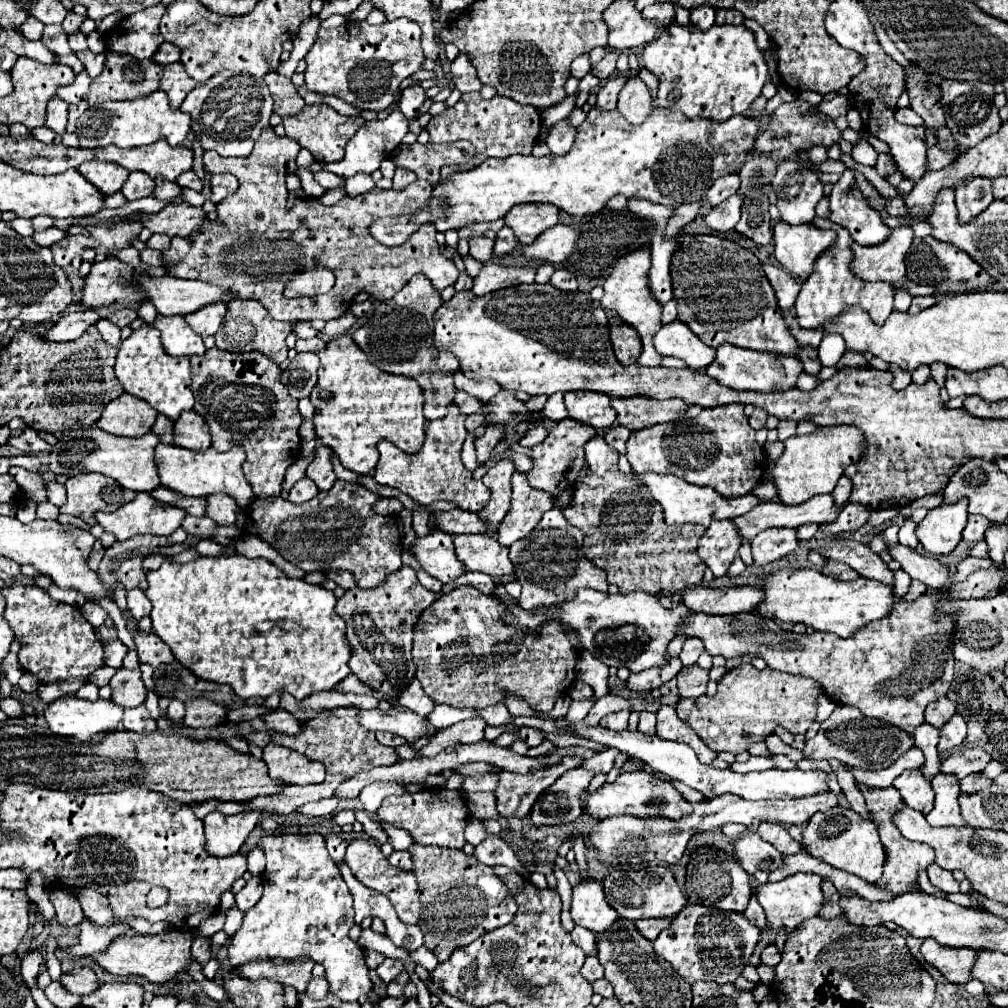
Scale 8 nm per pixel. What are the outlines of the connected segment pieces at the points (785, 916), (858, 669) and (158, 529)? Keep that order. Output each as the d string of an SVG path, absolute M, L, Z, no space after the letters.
M796 873L790 875L778 883L764 883L760 887L756 887L756 899L762 905L766 919L768 919L768 929L772 939L776 939L778 931L784 927L786 937L790 935L790 931L796 931L806 919L816 917L822 909L824 903L824 893L820 889L822 877L814 875L814 873Z
M968 557L964 559L956 573L952 575L952 587L948 593L928 593L922 595L916 601L900 601L886 619L880 619L878 623L868 623L862 627L862 631L856 631L854 635L842 639L836 637L834 633L792 633L784 631L778 627L774 621L762 619L756 613L738 613L738 615L726 615L726 617L714 617L706 613L690 613L690 619L682 625L682 631L678 635L684 637L698 637L704 643L704 649L714 657L722 655L726 659L738 657L738 655L754 655L762 657L768 667L786 671L792 675L802 675L802 677L812 677L818 681L824 689L824 693L840 703L840 705L854 705L858 707L864 715L874 717L874 719L884 719L888 723L894 723L896 727L904 729L906 733L914 733L918 725L924 723L924 709L928 703L934 699L940 699L948 693L950 683L952 683L952 673L954 673L954 655L952 655L952 619L944 617L936 621L936 607L940 601L946 599L982 599L990 591L1002 593L1006 589L1006 569L998 569L990 559L978 559L978 557Z
M136 493L136 497L114 513L96 513L98 525L112 533L118 541L126 541L134 535L170 535L182 525L186 511L172 505L162 505L148 493Z

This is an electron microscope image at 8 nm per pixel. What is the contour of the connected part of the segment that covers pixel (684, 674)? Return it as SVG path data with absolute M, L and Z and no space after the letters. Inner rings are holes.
M692 665L688 669L682 669L678 673L678 691L680 691L680 697L700 697L706 693L706 685L710 681L708 677L710 671L706 669L700 669L698 665Z

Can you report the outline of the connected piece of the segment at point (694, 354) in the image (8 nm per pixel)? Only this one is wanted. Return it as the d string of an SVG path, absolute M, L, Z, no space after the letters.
M680 321L662 325L662 329L654 337L654 347L660 355L682 359L686 363L686 367L690 367L694 371L706 369L712 363L712 359L716 359L716 349L704 345Z

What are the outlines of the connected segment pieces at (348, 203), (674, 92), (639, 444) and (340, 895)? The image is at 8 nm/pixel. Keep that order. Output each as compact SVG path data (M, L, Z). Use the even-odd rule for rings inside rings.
M266 127L248 157L220 157L216 151L204 151L206 171L232 173L238 177L240 185L234 195L228 197L228 203L218 205L218 219L224 223L222 227L208 223L204 231L194 237L172 239L172 247L164 251L162 257L166 271L172 277L206 281L218 287L236 289L242 297L248 295L260 299L278 321L338 319L348 311L348 303L352 303L358 293L364 291L386 301L392 299L414 275L426 275L438 291L456 283L460 271L452 259L446 259L440 253L434 225L422 225L402 247L380 245L368 231L370 223L380 217L414 215L426 201L430 201L430 183L416 179L404 191L382 191L374 187L374 191L358 197L342 197L332 209L320 205L318 199L304 199L288 209L286 163L296 158L300 149L294 139L278 137L272 127ZM258 187L262 187L262 191L258 191ZM236 201L240 203L240 219L238 211L234 211L238 209ZM312 265L330 267L336 275L336 285L326 295L284 299L282 291L290 277Z
M672 23L656 41L644 47L644 67L660 81L656 105L668 107L672 111L682 111L688 119L704 117L714 121L726 121L734 115L742 115L760 95L764 83L768 81L768 67L764 55L756 47L754 33L748 31L744 25L714 25L708 31L700 31L692 23L686 27Z
M736 403L704 409L696 419L684 423L682 433L680 433L678 425L668 431L666 423L654 425L654 427L648 427L642 431L634 431L634 433L630 433L630 439L626 443L628 445L626 457L636 473L646 473L646 471L670 473L670 475L676 475L688 483L694 483L694 485L708 485L724 497L748 495L752 491L752 487L756 487L764 477L766 455L764 455L764 447L756 443L754 429L748 425L748 419L744 417L742 411L744 411L744 407L736 405Z
M270 831L258 841L266 855L266 869L262 873L262 899L244 913L244 923L230 939L228 957L232 967L258 959L296 959L308 957L324 965L330 993L356 1001L360 995L372 991L368 967L362 949L348 939L348 931L355 925L352 895L328 855L322 835L292 835Z

